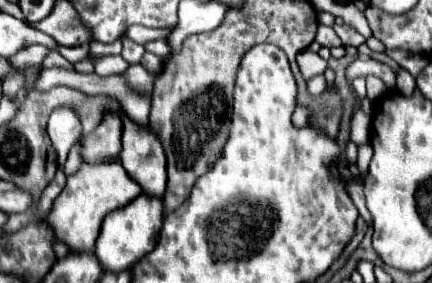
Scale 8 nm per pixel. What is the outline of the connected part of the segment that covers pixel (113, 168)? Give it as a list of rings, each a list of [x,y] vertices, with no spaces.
[[[118,161],[102,165],[80,165],[80,169],[68,177],[64,191],[54,201],[54,207],[46,221],[48,225],[52,225],[56,237],[70,245],[74,251],[92,251],[104,217],[110,211],[124,207],[140,193],[142,187],[126,173],[126,169]]]

